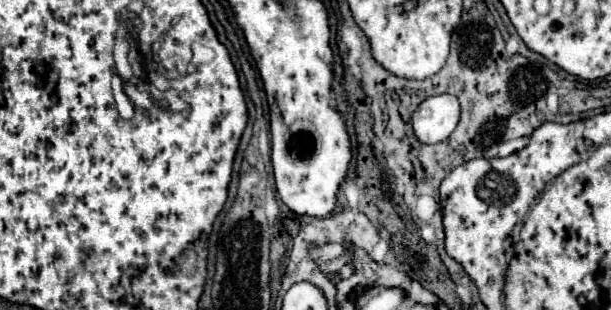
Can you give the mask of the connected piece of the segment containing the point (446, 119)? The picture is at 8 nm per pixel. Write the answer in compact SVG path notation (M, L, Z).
M439 94L423 100L413 112L413 130L423 144L437 144L451 136L459 122L459 100Z

